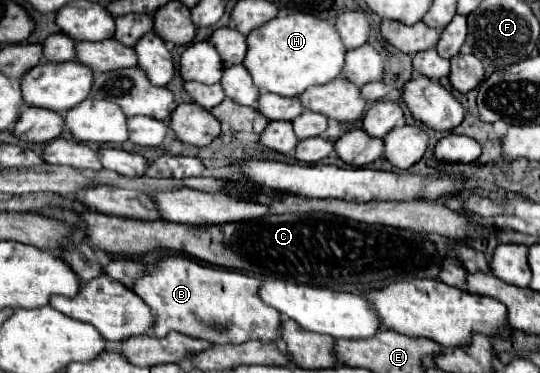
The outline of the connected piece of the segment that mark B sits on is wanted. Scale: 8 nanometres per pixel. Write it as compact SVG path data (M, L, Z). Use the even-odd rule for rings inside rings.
M164 257L156 271L150 271L136 281L134 293L140 295L152 309L156 317L154 335L158 337L166 337L170 331L178 331L218 345L238 345L250 339L278 341L278 327L282 325L282 319L278 311L260 299L260 287L260 279L240 271L200 265L188 257Z

